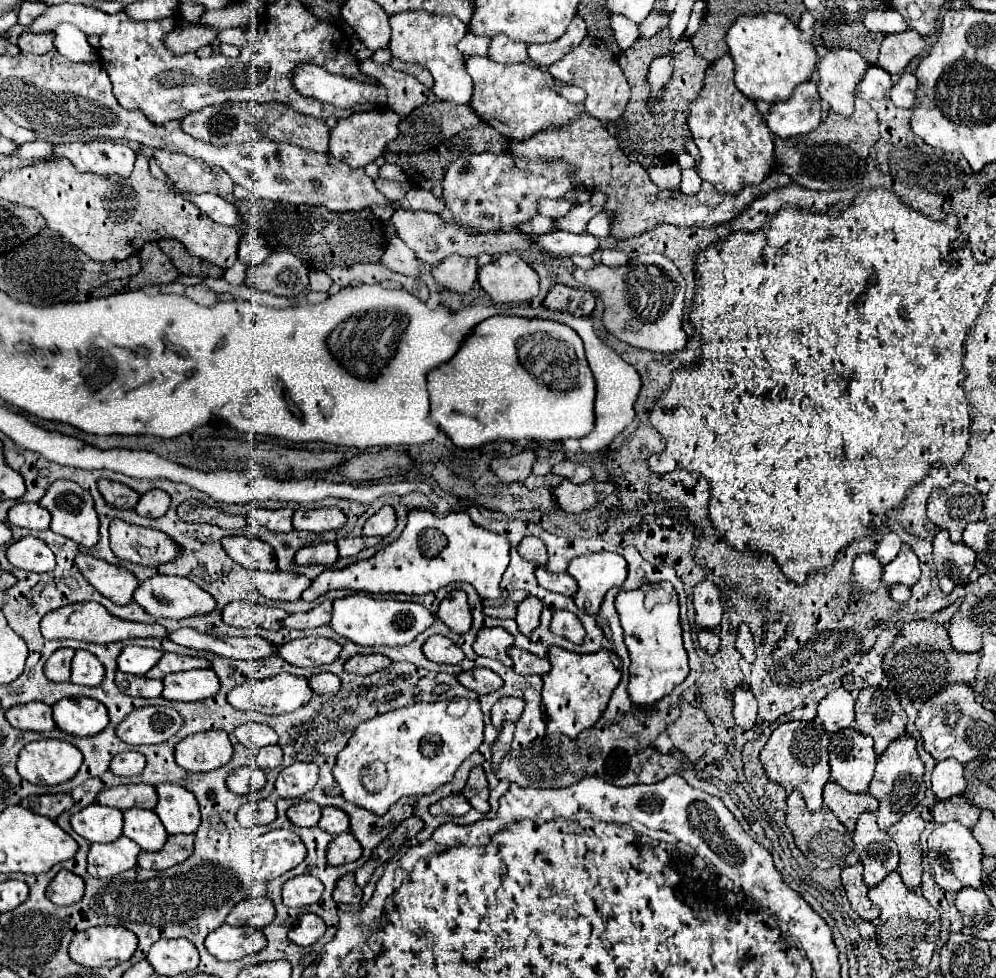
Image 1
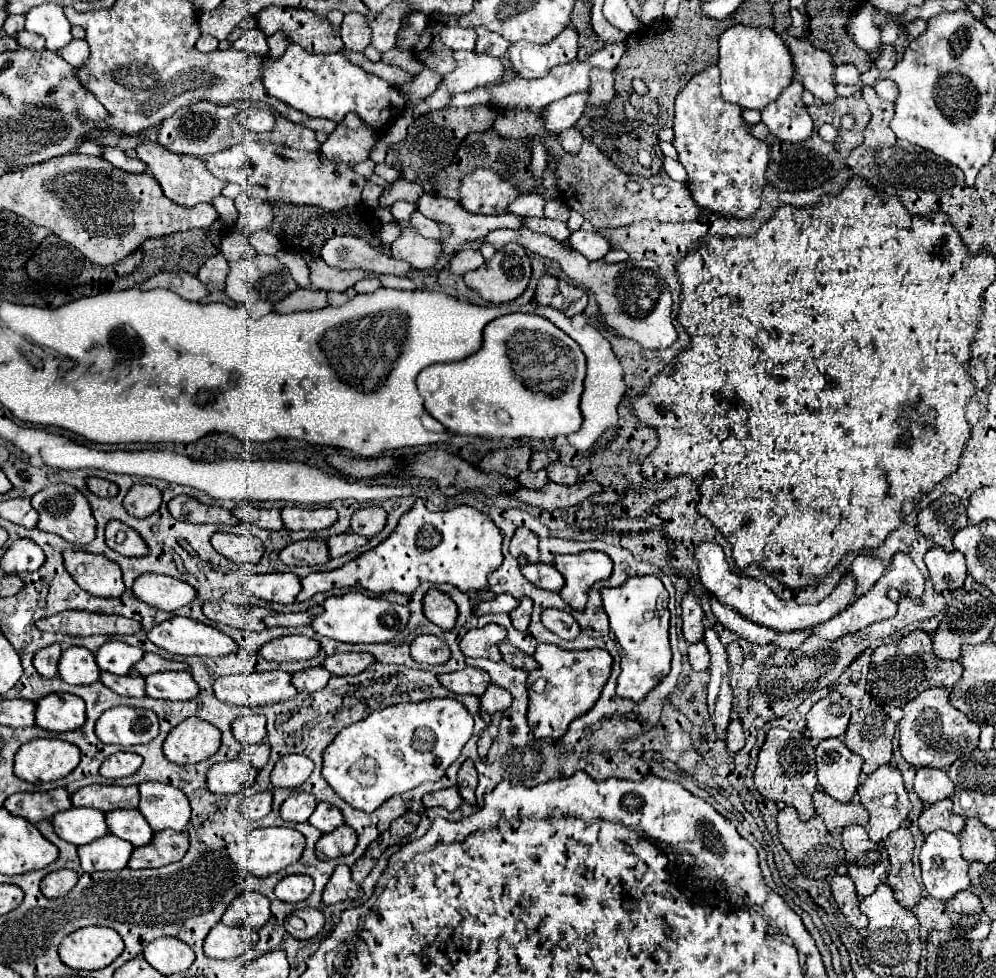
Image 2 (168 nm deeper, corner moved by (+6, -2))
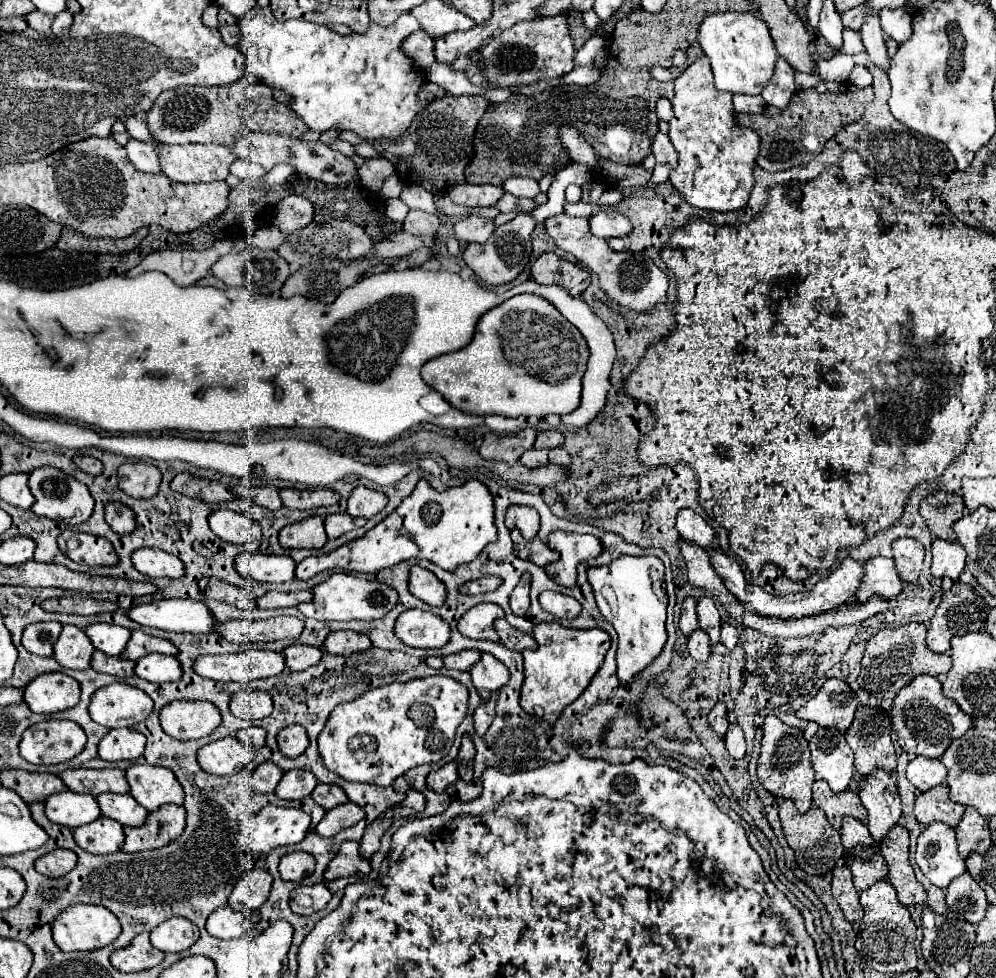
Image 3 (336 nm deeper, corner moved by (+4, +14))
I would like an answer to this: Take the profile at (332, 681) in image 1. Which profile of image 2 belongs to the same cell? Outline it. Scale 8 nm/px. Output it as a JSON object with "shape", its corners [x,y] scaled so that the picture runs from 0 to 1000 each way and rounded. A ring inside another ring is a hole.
{"shape":[[[309,683],[305,687],[299,687],[293,691],[293,699],[299,708],[319,708],[323,706],[331,695],[331,687],[321,683]]]}

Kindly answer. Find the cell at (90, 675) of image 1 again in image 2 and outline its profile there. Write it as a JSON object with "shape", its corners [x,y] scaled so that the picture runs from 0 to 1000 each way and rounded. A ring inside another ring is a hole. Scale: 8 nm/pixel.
{"shape":[[[70,661],[62,667],[58,689],[68,699],[94,699],[100,691],[100,683],[94,675],[94,669],[82,661]]]}

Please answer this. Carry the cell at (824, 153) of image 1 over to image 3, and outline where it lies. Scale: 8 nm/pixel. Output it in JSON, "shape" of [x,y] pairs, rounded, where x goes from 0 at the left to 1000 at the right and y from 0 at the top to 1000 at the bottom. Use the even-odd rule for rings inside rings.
{"shape":[[[847,86],[841,94],[829,94],[829,96],[821,96],[817,90],[811,90],[811,92],[801,92],[795,98],[793,106],[785,112],[769,108],[767,115],[763,117],[757,119],[739,117],[737,121],[743,129],[755,131],[763,139],[763,157],[759,162],[759,168],[771,176],[783,176],[801,168],[809,168],[813,164],[811,155],[805,149],[807,137],[819,137],[823,141],[823,149],[827,149],[837,139],[837,135],[841,135],[841,131],[863,123],[869,106],[876,100],[878,100],[876,90],[859,90],[853,86]]]}

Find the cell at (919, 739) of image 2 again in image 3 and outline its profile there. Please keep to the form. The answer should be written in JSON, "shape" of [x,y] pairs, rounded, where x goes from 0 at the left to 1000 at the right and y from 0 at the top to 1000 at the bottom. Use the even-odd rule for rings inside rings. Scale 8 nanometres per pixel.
{"shape":[[[920,691],[912,701],[908,701],[896,718],[894,738],[900,748],[904,765],[914,773],[928,773],[928,775],[944,775],[946,769],[954,763],[954,757],[966,753],[976,736],[970,732],[958,716],[950,716],[946,712],[946,701],[938,691]]]}

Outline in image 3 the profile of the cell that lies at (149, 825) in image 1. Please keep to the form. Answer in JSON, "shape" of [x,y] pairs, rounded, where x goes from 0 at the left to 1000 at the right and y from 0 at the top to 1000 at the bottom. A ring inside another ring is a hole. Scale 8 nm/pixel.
{"shape":[[[100,812],[96,820],[102,834],[112,836],[122,845],[141,845],[149,832],[131,812]]]}

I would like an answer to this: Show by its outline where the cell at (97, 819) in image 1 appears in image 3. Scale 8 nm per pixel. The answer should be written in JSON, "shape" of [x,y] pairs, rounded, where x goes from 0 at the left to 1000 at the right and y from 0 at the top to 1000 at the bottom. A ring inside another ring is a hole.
{"shape":[[[62,808],[58,812],[48,814],[44,820],[44,830],[54,843],[68,847],[90,843],[100,834],[100,826],[94,814],[76,812],[70,808]]]}

